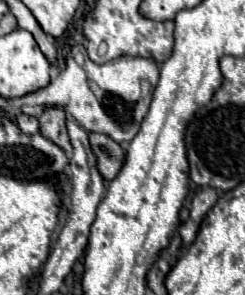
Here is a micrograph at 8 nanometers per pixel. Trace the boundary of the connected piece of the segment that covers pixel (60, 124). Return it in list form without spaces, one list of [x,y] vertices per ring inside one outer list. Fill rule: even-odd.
[[[46,109],[40,117],[40,133],[54,141],[58,147],[62,147],[68,155],[72,155],[72,143],[68,137],[68,129],[66,129],[66,113],[62,109]]]

